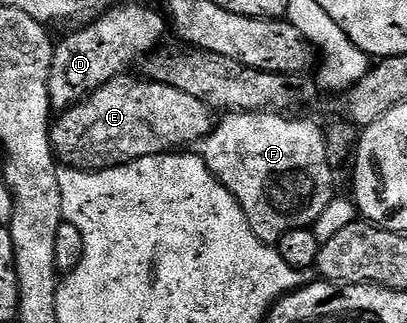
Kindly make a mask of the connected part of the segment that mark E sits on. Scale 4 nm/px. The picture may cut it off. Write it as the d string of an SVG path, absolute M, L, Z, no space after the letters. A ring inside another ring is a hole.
M130 77L114 78L57 115L50 128L50 145L63 167L111 170L144 156L193 147L193 142L201 143L210 135L216 122L210 119L212 110L200 100L168 84Z

